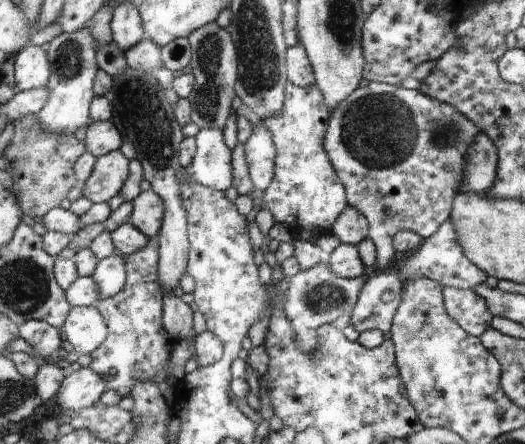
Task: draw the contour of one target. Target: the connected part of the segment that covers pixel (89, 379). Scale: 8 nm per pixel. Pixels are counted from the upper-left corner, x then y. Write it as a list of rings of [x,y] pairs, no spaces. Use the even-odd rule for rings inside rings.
[[[90,367],[67,373],[56,393],[56,400],[64,410],[80,411],[93,407],[107,390],[107,382]]]

